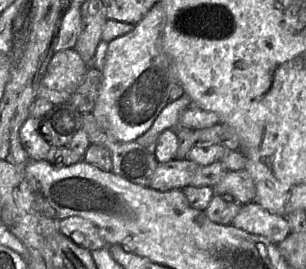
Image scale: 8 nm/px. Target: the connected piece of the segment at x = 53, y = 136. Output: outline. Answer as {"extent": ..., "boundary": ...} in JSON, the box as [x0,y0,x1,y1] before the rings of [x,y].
{"extent":[39,104,82,147],"boundary":[[[56,104],[41,119],[39,132],[52,147],[65,147],[82,128],[82,114],[68,104]]]}

